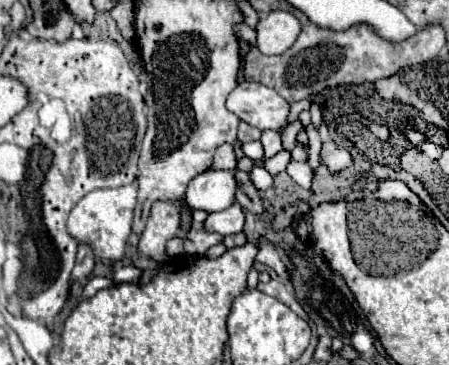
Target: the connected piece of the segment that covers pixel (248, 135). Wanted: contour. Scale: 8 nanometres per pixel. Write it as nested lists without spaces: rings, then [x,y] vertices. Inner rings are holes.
[[[242,122],[242,124],[240,124],[240,128],[238,128],[238,140],[240,140],[240,142],[252,142],[252,140],[260,140],[260,130],[258,130],[258,128],[248,126],[246,122]]]

